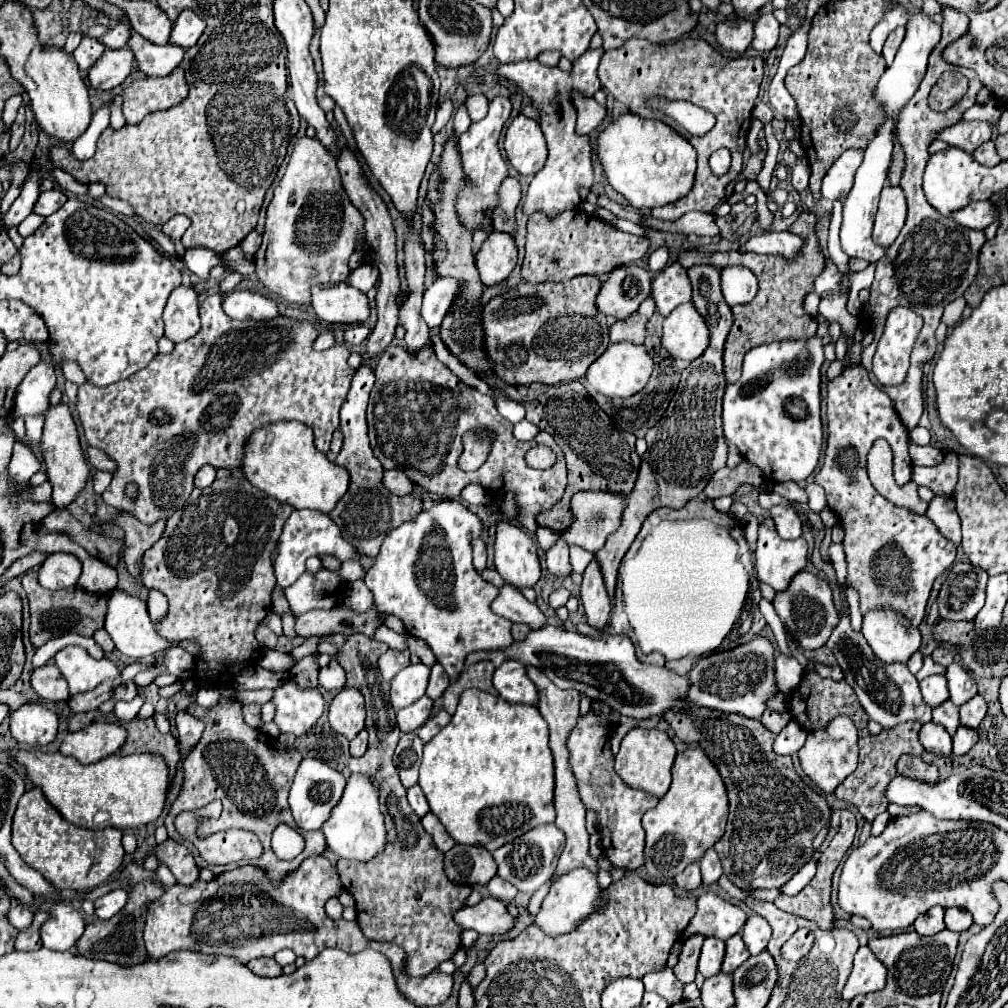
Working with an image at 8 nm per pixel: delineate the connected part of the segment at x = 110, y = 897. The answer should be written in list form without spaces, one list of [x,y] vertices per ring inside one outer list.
[[[115,889],[115,891],[109,891],[107,895],[99,897],[95,901],[95,915],[101,919],[111,919],[115,913],[119,913],[125,907],[127,895],[129,895],[127,889]]]

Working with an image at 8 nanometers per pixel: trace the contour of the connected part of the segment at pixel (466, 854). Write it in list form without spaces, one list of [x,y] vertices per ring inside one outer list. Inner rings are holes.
[[[455,845],[445,853],[445,873],[453,883],[487,885],[497,875],[497,865],[485,847]]]

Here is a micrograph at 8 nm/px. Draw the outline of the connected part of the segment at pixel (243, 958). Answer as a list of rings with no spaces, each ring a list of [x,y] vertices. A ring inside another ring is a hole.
[[[307,857],[299,869],[291,871],[279,881],[279,887],[267,879],[267,873],[255,865],[243,865],[227,875],[219,875],[209,883],[195,881],[189,885],[175,885],[167,889],[159,899],[151,903],[145,919],[145,949],[151,959],[159,959],[171,951],[189,949],[213,955],[235,957],[239,963],[247,963],[255,957],[273,957],[281,949],[291,949],[295,955],[313,959],[325,947],[337,947],[347,953],[359,953],[373,947],[381,951],[393,967],[393,975],[399,981],[399,991],[419,1007],[433,1007],[451,995],[453,977],[433,971],[423,979],[411,979],[403,973],[405,951],[391,943],[377,943],[365,939],[355,921],[331,921],[325,915],[325,901],[343,891],[335,867],[323,857]],[[195,887],[201,887],[201,895],[195,895]]]

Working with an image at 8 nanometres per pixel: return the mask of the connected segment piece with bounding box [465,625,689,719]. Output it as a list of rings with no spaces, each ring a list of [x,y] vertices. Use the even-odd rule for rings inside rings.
[[[545,625],[543,629],[531,631],[525,641],[513,643],[505,651],[469,655],[465,665],[483,659],[493,661],[495,667],[499,667],[505,659],[519,659],[521,663],[531,663],[539,667],[557,687],[577,689],[579,693],[585,693],[589,699],[607,703],[615,713],[633,719],[655,717],[671,707],[679,707],[687,697],[689,687],[687,677],[679,677],[677,673],[659,665],[641,663],[635,655],[633,641],[625,633],[593,639],[579,635],[577,631],[573,633],[561,627]]]

